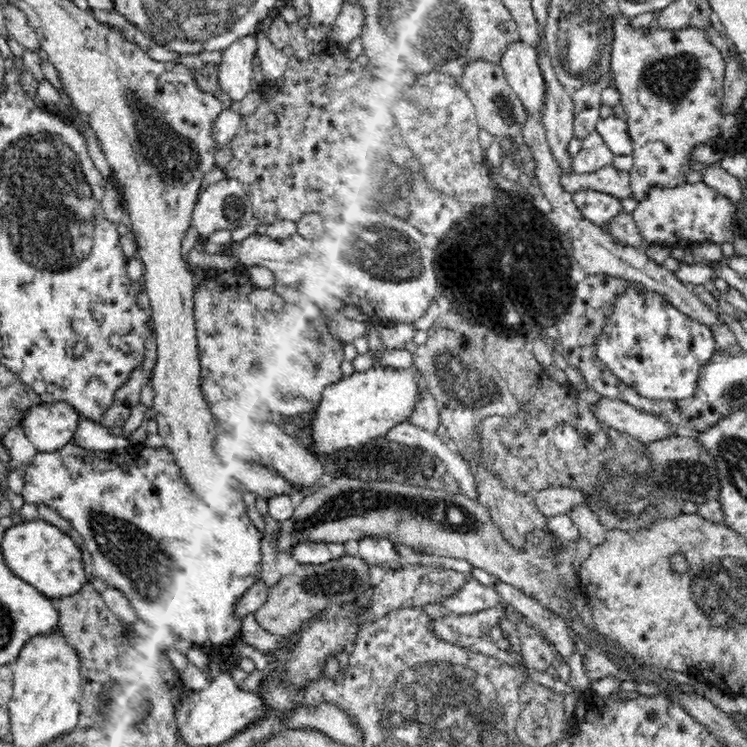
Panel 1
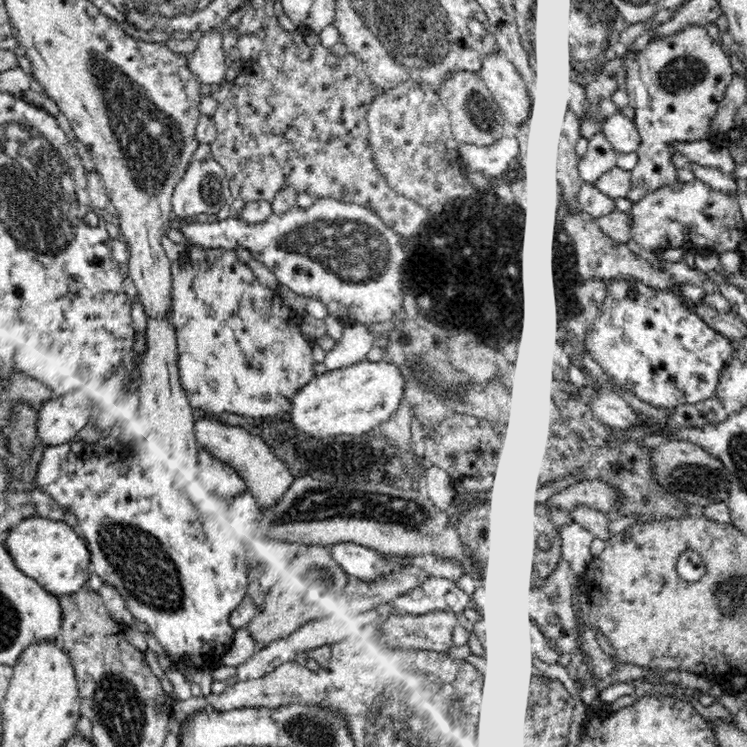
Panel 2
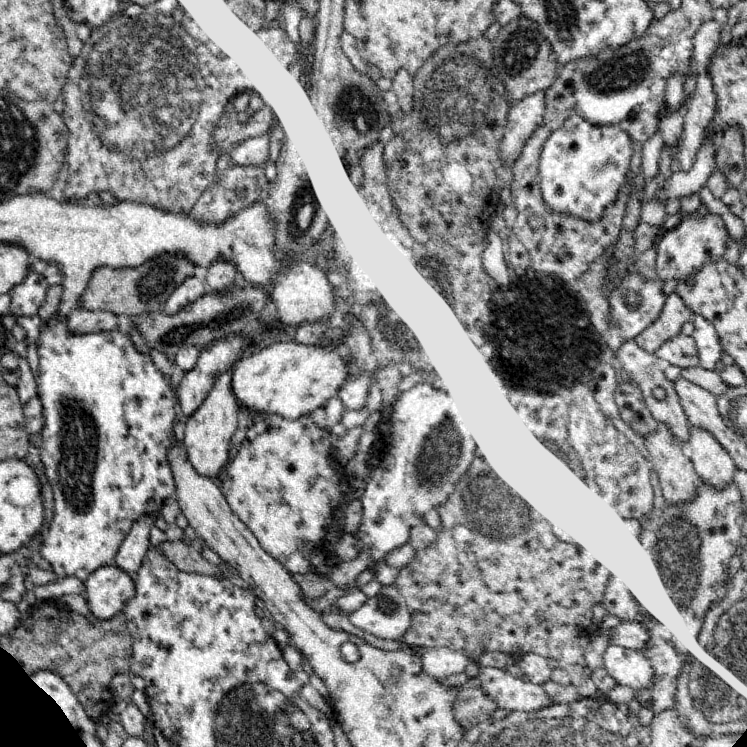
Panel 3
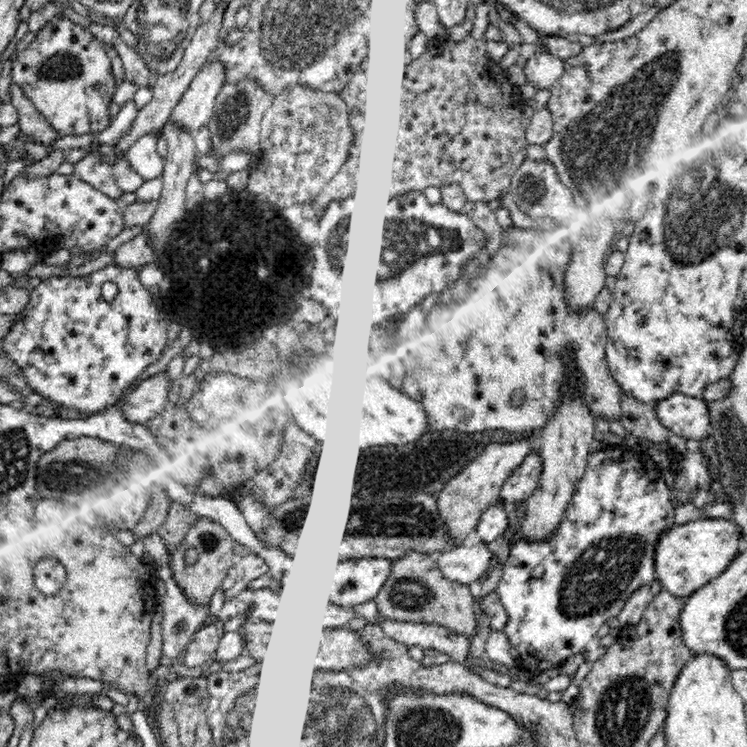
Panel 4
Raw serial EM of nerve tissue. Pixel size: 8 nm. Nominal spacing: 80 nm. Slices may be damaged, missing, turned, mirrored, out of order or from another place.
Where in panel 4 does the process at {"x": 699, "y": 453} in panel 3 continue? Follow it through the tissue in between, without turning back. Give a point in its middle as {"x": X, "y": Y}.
{"x": 194, "y": 109}

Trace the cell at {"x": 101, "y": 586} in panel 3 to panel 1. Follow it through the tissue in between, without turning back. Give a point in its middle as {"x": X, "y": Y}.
{"x": 50, "y": 426}

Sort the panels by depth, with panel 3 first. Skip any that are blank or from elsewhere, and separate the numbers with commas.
3, 1, 2, 4

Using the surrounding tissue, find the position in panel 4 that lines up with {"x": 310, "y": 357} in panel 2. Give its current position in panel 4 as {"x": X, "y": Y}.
{"x": 411, "y": 369}

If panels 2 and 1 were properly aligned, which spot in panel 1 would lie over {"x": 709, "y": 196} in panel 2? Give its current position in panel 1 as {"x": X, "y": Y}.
{"x": 707, "y": 193}

